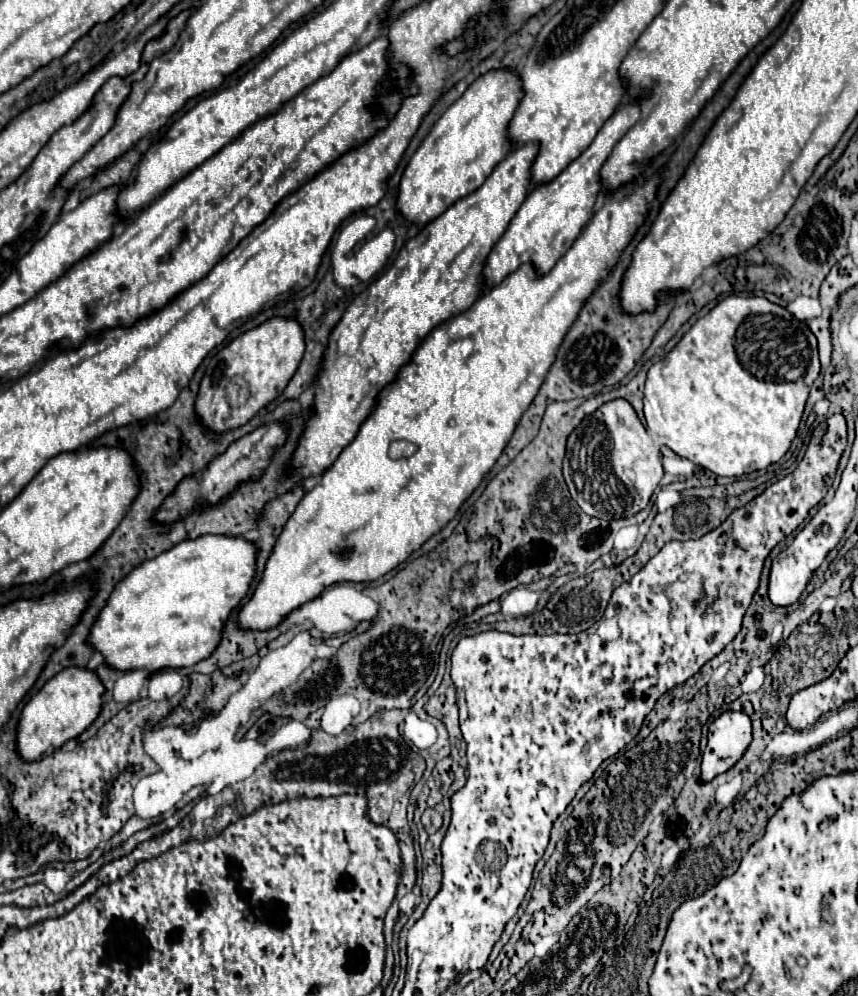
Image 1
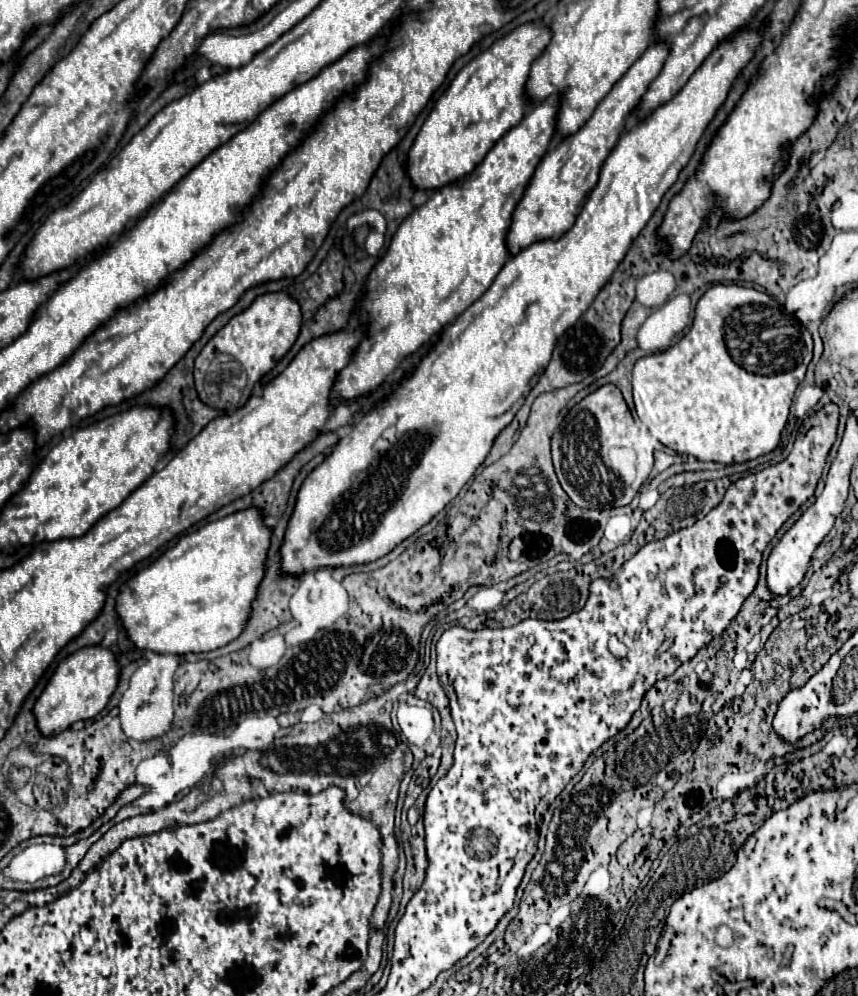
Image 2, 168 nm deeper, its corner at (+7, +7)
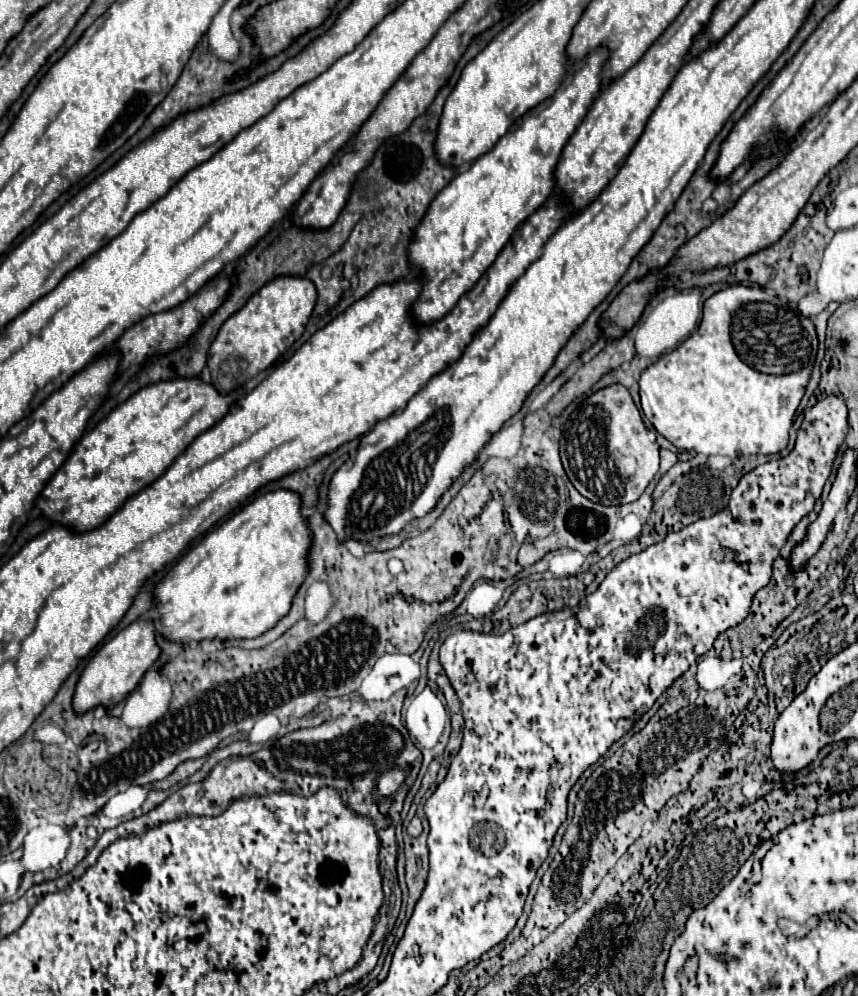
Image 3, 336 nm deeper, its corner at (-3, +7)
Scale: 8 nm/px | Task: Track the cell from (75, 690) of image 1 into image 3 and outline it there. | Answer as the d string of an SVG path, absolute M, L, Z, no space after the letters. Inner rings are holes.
M136 621L132 625L128 625L126 629L122 629L116 637L112 637L110 641L106 641L104 645L98 647L96 655L92 655L92 659L86 663L86 667L82 669L82 675L76 683L74 695L72 695L72 709L76 715L84 715L90 709L102 705L106 701L106 705L118 705L142 679L142 675L146 673L146 669L156 663L160 649L156 645L154 639L154 623L148 621Z

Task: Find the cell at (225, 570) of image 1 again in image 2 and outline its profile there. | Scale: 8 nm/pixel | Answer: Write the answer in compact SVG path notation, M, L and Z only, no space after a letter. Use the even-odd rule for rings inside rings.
M258 507L226 515L224 519L206 523L200 529L180 537L178 545L170 547L160 559L142 569L120 589L116 611L134 645L142 651L186 655L214 651L232 643L246 627L258 585L266 575L270 537L272 529L266 527L262 511Z

